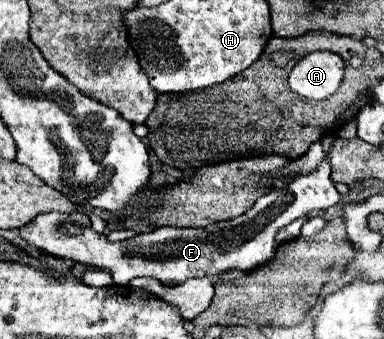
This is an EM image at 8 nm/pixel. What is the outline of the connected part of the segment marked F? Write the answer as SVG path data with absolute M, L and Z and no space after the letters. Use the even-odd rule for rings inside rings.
M324 158L314 174L300 176L282 188L262 194L256 200L254 208L244 216L228 222L214 222L206 228L162 226L124 242L110 242L106 234L98 234L92 230L90 218L84 212L48 212L36 216L36 220L20 228L18 234L32 246L38 246L52 256L64 256L78 264L110 272L116 280L116 286L126 286L130 278L138 276L150 276L160 280L162 284L180 284L188 278L218 276L228 270L250 272L252 268L266 264L268 260L272 260L278 246L274 240L278 228L290 224L296 218L302 218L312 210L326 210L334 206L338 198L340 194L330 180L328 158Z

